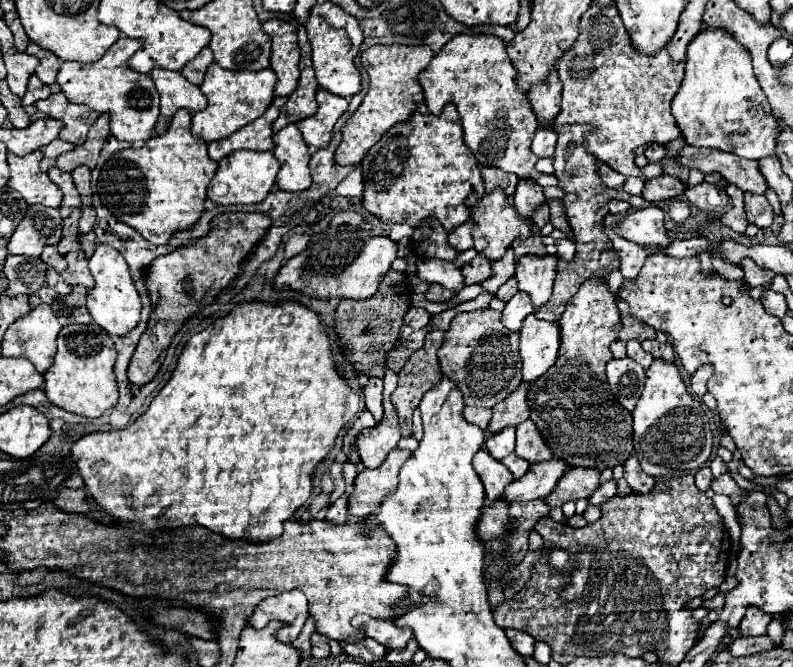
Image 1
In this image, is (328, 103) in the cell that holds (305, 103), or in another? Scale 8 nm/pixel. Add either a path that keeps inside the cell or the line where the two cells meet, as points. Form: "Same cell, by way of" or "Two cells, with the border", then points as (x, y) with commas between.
Two cells, with the border (296, 124), (299, 120), (304, 120), (317, 113), (316, 93), (320, 88)

